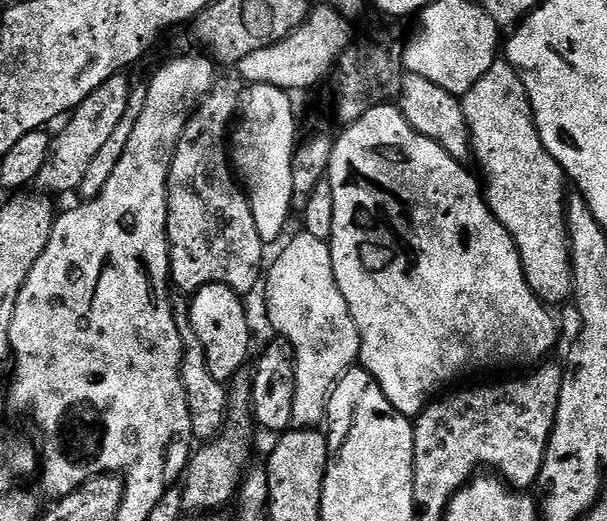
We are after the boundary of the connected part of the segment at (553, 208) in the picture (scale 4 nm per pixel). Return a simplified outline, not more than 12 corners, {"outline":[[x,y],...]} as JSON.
{"outline":[[515,68],[462,98],[486,201],[541,302],[569,301],[566,175]]}

